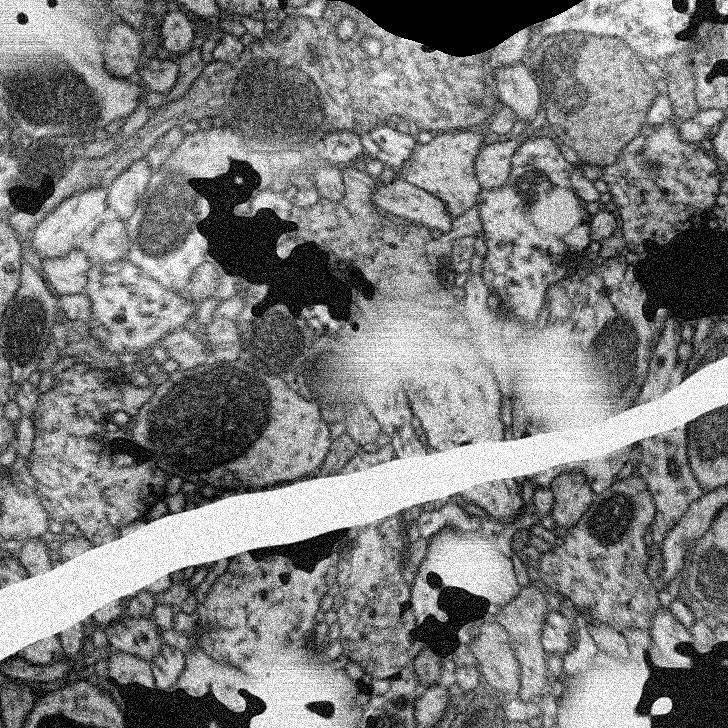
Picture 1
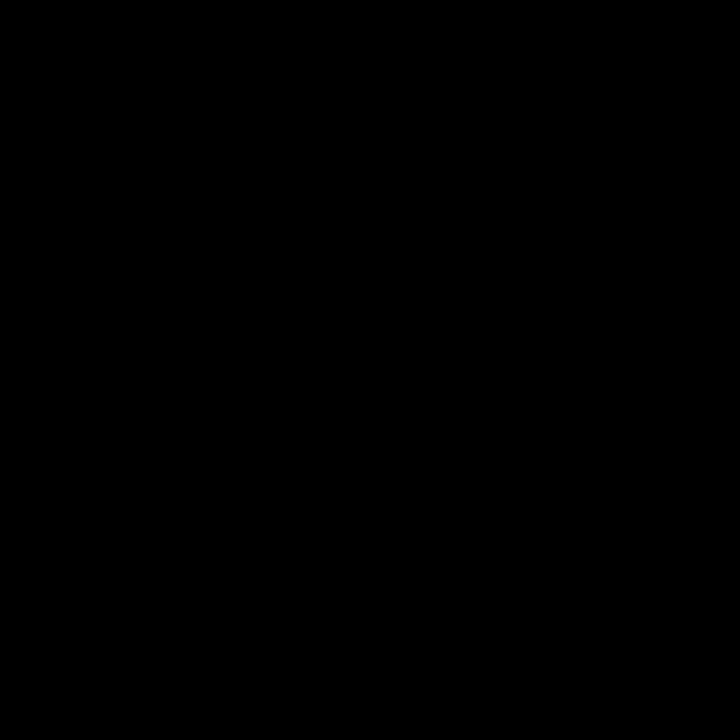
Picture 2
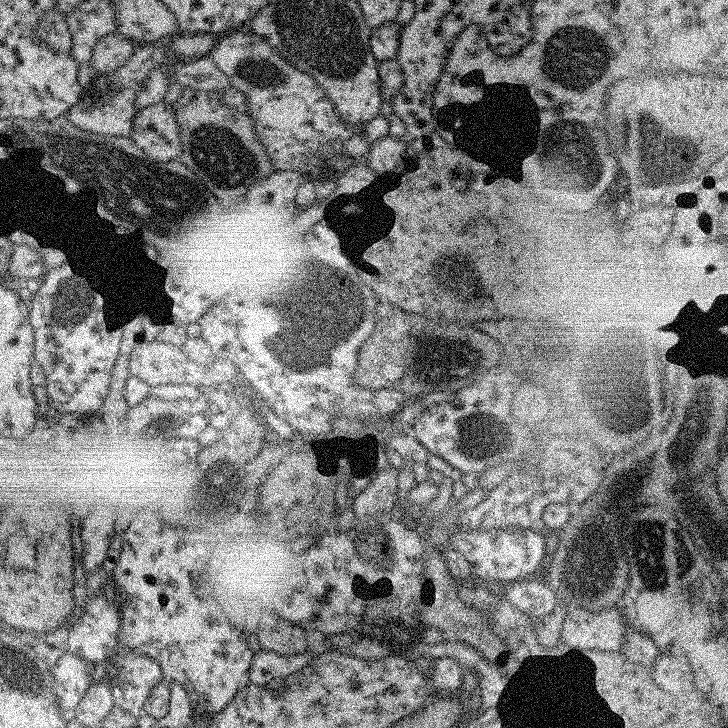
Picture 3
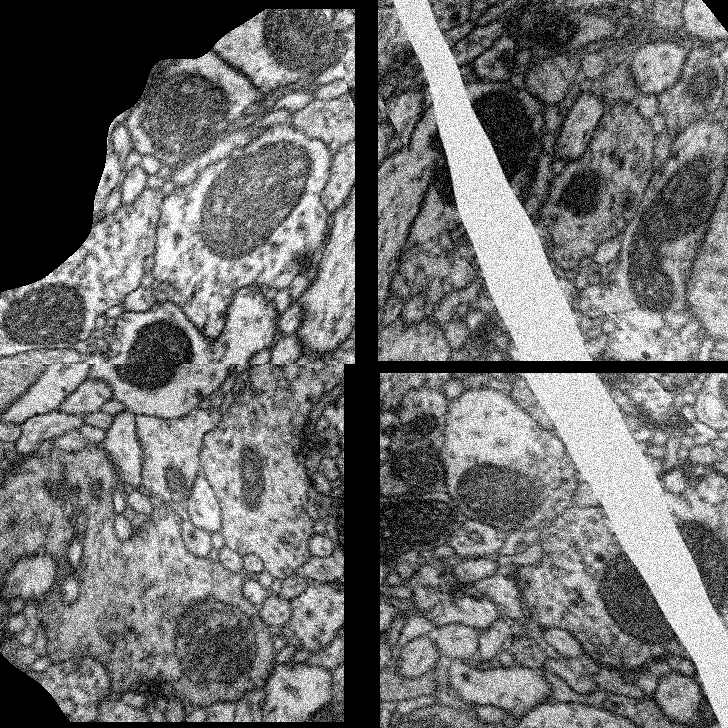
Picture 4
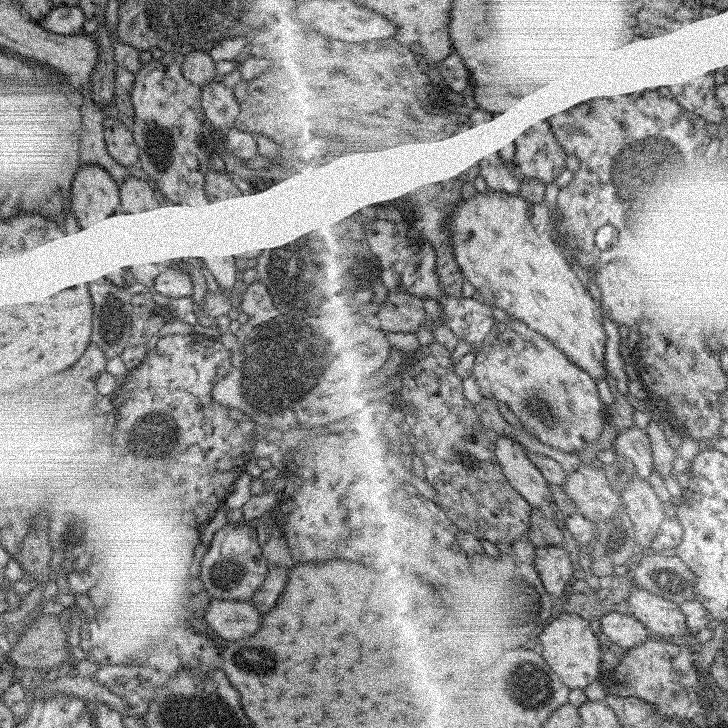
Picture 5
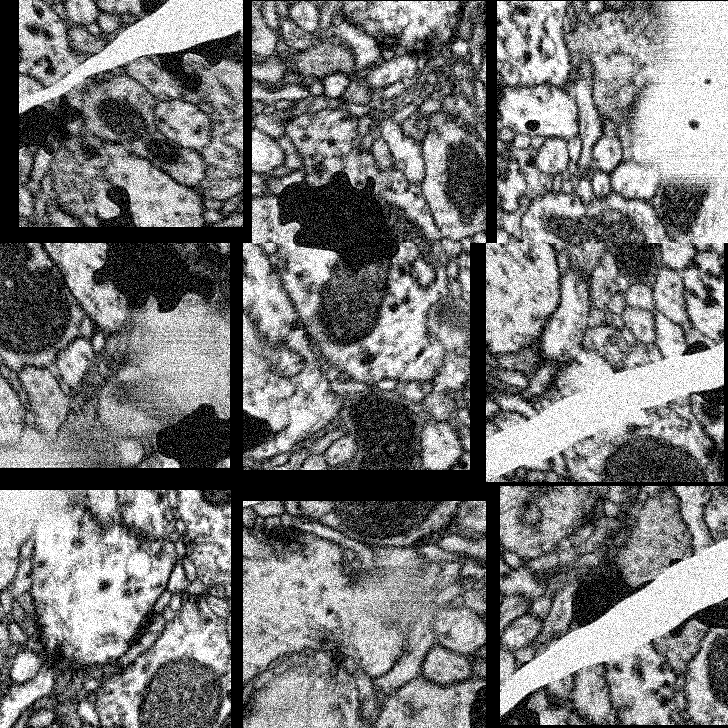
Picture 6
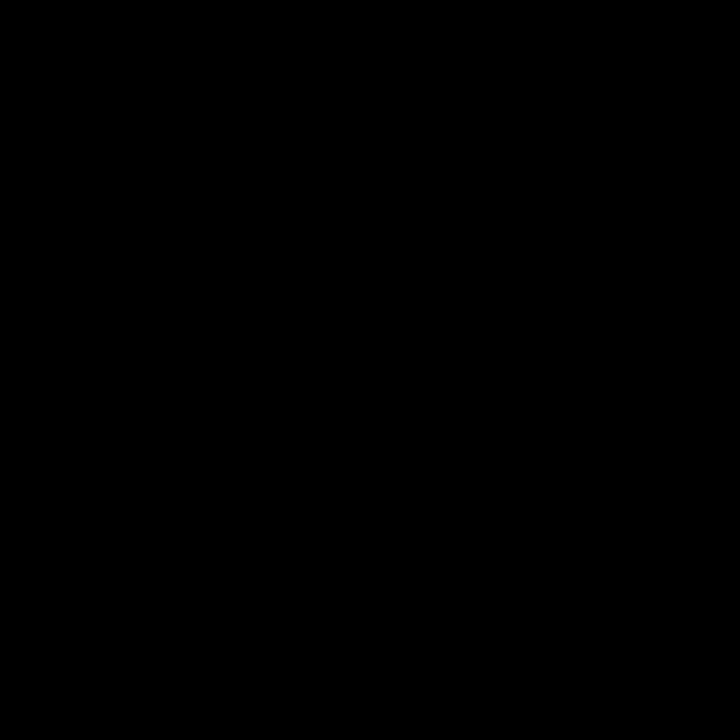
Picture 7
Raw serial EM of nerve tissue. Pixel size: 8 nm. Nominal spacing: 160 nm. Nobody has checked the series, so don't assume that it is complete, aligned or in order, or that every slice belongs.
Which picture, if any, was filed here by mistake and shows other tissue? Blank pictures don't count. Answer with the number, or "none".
3

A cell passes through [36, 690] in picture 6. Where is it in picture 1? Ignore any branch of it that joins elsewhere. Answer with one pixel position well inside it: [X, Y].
[486, 330]

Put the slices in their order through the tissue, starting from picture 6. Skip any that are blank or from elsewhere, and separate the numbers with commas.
6, 4, 5, 1

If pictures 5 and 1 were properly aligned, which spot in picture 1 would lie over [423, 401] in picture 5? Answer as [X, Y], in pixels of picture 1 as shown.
[364, 563]

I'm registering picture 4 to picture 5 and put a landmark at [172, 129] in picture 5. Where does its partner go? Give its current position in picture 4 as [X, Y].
[338, 617]

